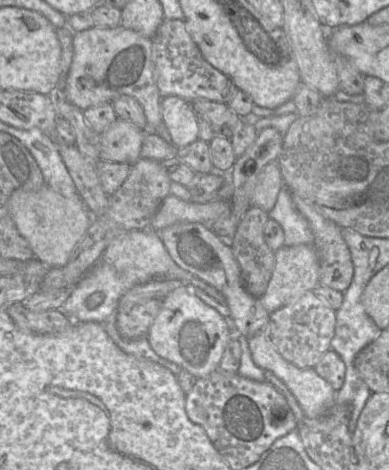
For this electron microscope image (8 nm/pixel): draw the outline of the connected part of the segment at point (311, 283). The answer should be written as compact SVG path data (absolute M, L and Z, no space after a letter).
M314 244L282 246L275 251L275 266L268 286L259 298L264 309L269 313L292 303L308 291L314 291L319 285L320 265Z

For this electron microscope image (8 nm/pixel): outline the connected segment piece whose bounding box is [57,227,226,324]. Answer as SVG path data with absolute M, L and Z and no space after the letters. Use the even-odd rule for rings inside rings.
M148 227L128 230L114 237L96 263L75 285L65 303L57 310L74 320L74 322L103 324L109 318L116 316L119 300L131 288L150 281L167 280L181 280L185 283L185 286L200 288L220 304L226 305L226 299L221 292L178 266L170 257L159 237L158 231ZM95 293L102 294L104 300L96 308L90 309L86 305L86 301L89 296Z

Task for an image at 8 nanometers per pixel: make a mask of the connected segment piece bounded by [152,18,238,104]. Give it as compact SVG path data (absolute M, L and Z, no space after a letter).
M164 18L152 38L152 59L155 65L156 84L162 98L178 96L189 103L195 99L202 98L228 104L238 91L238 88L227 75L214 68L204 59L199 48L186 30L184 20L168 20Z

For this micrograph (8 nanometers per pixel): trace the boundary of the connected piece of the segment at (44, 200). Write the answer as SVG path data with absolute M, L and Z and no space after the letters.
M46 184L37 191L13 191L8 200L8 211L20 235L28 241L34 258L49 268L67 264L92 221L92 215L80 195L64 197Z

